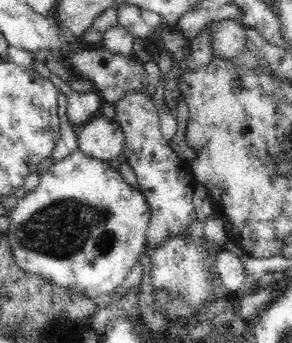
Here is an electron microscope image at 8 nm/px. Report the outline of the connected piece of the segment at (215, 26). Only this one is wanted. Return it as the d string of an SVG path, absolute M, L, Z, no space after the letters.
M222 20L212 21L210 26L206 26L213 36L212 56L223 56L225 59L248 51L251 47L247 38L248 26L238 21Z

